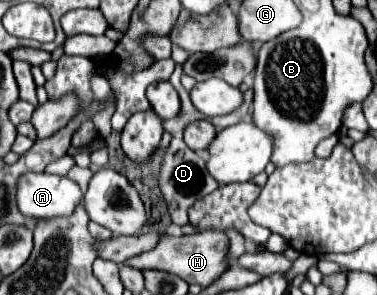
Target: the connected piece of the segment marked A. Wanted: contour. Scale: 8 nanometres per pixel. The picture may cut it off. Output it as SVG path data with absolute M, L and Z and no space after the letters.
M47 172L25 174L19 178L17 204L23 216L49 220L71 216L83 204L83 192L77 182Z

